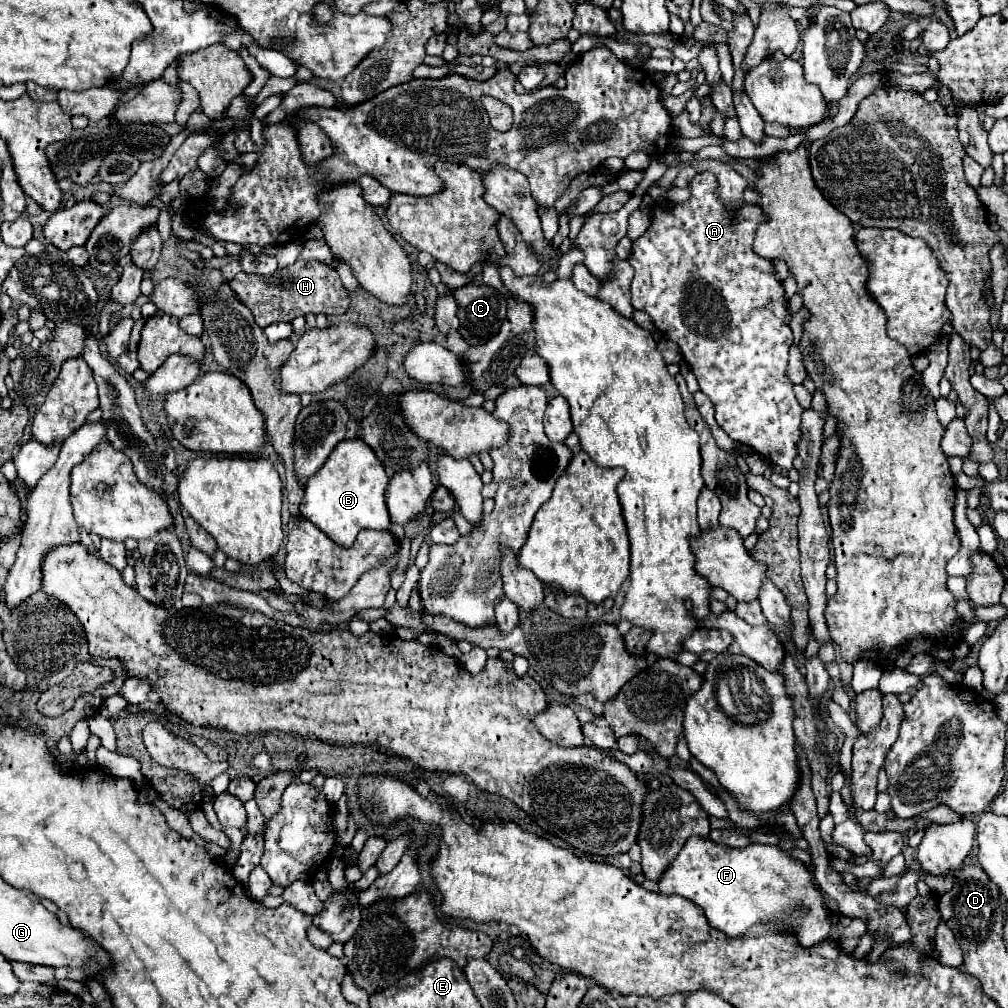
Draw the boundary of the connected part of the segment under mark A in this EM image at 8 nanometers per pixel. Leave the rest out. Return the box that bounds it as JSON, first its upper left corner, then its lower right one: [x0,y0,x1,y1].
[629,172,801,470]

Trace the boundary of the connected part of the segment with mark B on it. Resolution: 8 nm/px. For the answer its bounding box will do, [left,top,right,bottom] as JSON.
[301,440,389,548]

